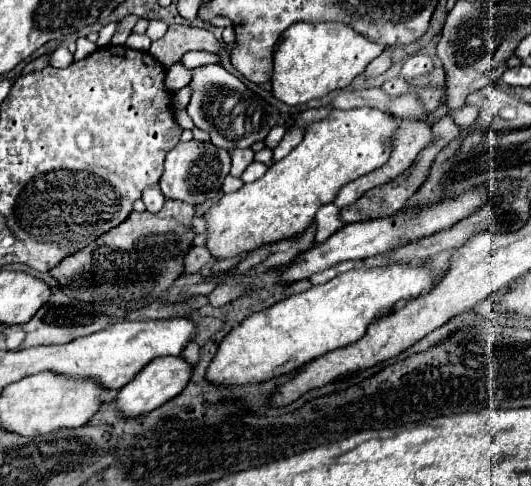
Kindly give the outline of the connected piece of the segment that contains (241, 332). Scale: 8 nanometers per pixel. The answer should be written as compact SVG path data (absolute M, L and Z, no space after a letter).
M423 262L387 264L381 268L359 264L327 284L311 286L267 310L247 316L219 344L219 350L207 368L207 382L215 386L243 386L299 370L331 350L357 342L381 312L389 312L399 300L415 298L431 288L433 276Z

